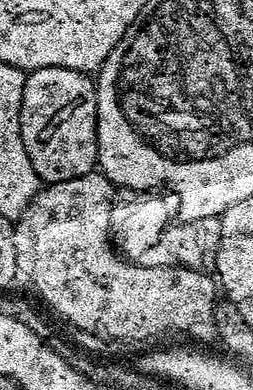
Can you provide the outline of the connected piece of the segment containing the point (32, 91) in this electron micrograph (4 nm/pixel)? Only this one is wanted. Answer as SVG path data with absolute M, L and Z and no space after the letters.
M42 67L30 72L23 80L21 113L19 114L19 136L25 145L25 153L37 173L37 177L47 185L64 183L82 175L90 175L96 170L99 157L97 141L97 97L96 84L91 83L82 71L64 67Z

